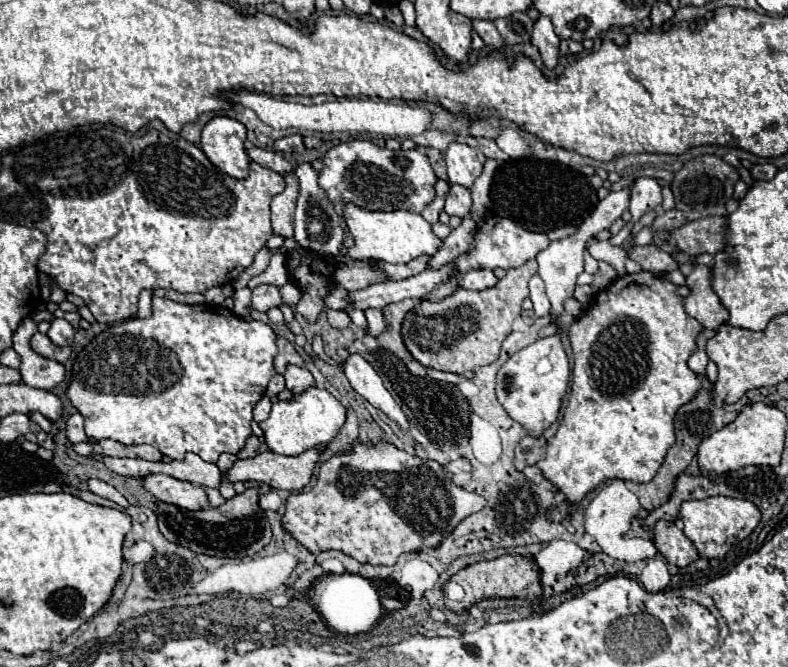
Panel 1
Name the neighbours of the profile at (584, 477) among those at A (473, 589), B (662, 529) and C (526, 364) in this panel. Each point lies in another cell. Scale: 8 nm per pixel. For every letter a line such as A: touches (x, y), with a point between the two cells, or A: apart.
A: apart
B: apart
C: touches (570, 375)

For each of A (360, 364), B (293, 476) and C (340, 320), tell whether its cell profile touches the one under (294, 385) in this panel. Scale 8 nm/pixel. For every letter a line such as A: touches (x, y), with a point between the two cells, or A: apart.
A: apart
B: apart
C: apart

